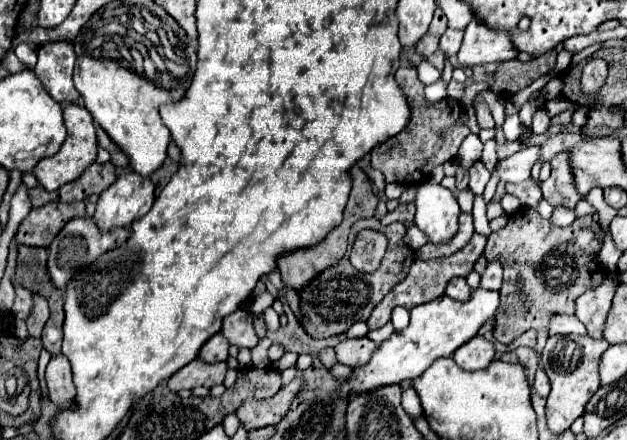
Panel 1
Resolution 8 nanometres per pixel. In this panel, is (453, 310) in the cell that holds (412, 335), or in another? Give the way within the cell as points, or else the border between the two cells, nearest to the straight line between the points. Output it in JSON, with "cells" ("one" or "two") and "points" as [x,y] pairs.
{"cells":"one","points":[[419,334]]}

